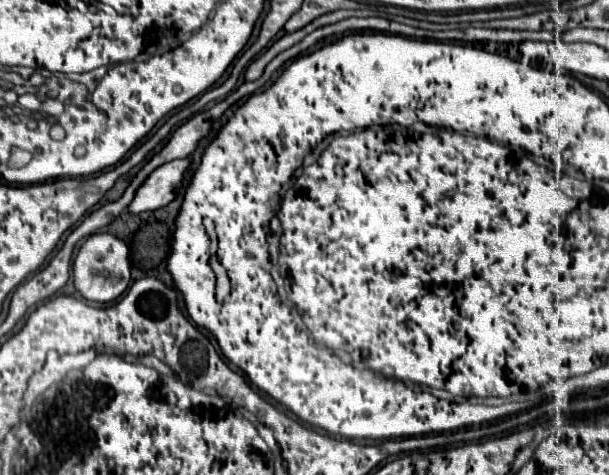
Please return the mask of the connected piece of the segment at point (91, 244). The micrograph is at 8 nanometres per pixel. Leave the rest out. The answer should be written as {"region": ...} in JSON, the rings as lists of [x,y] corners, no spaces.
{"region":[[[92,234],[78,250],[72,270],[74,270],[74,286],[86,300],[112,302],[128,288],[130,282],[128,246],[116,234]]]}

